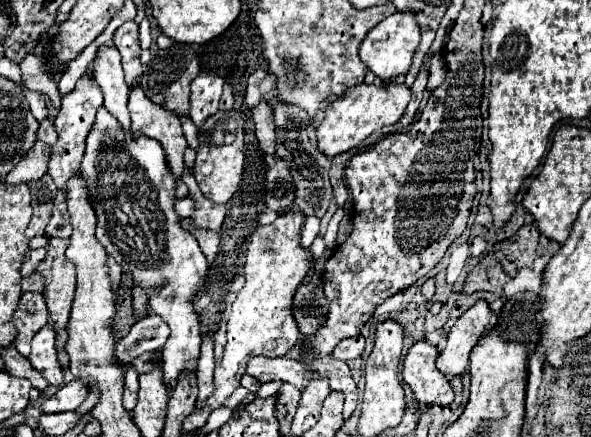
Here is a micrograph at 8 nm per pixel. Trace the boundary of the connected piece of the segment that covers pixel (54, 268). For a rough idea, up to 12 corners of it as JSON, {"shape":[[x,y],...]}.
{"shape":[[50,239],[44,297],[66,345],[66,323],[76,287],[76,267],[64,255],[68,239]]}

